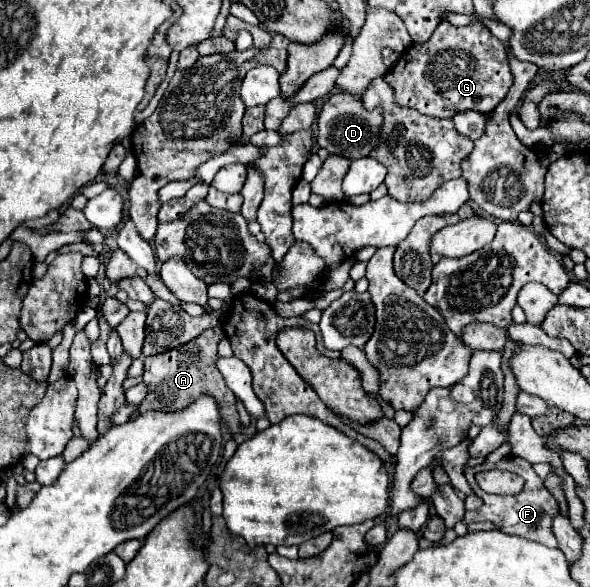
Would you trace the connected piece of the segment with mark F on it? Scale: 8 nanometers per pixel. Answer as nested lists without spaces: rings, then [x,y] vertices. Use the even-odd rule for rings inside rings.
[[[510,454],[510,456],[502,458],[502,460],[496,462],[496,464],[480,464],[480,466],[474,466],[474,468],[466,468],[464,474],[466,474],[466,480],[468,480],[470,488],[474,490],[474,494],[480,496],[482,502],[484,502],[482,508],[478,508],[478,510],[474,510],[474,512],[468,512],[468,514],[464,516],[464,520],[462,520],[464,524],[476,522],[476,520],[480,520],[480,518],[482,518],[482,520],[490,520],[490,522],[492,522],[498,530],[502,530],[504,534],[516,534],[516,536],[522,536],[522,538],[526,538],[526,540],[540,542],[540,544],[544,544],[544,546],[548,546],[548,548],[558,548],[558,542],[556,542],[556,538],[554,538],[554,534],[552,534],[552,522],[554,522],[554,518],[556,518],[556,514],[558,514],[558,502],[556,502],[556,500],[552,498],[552,494],[544,488],[542,478],[534,472],[534,468],[532,468],[530,462],[526,462],[524,458],[518,458],[518,456],[512,456],[512,454]],[[490,468],[510,470],[510,472],[522,476],[522,478],[526,480],[522,492],[516,494],[516,496],[496,496],[496,494],[486,494],[486,492],[482,492],[482,490],[478,488],[476,480],[474,480],[474,476],[476,476],[478,472],[490,470]]]

